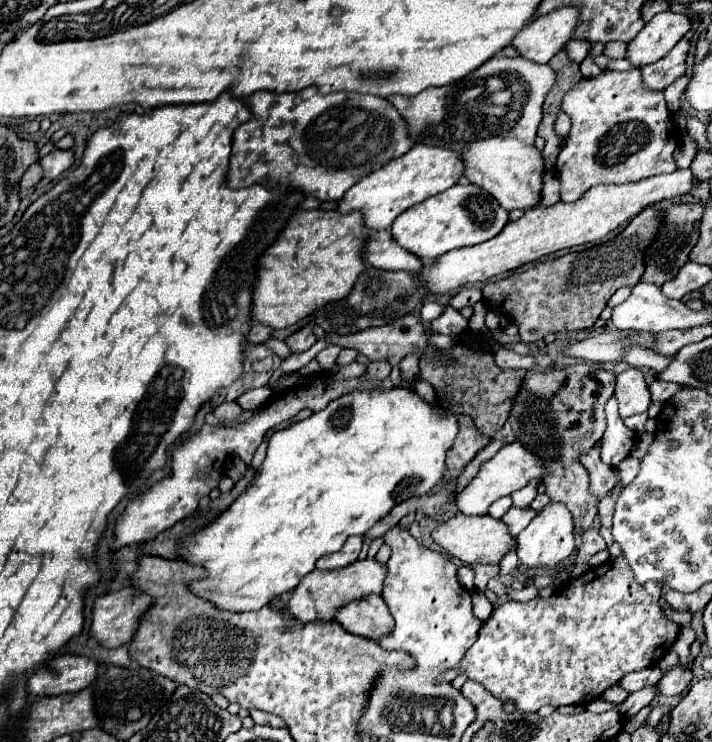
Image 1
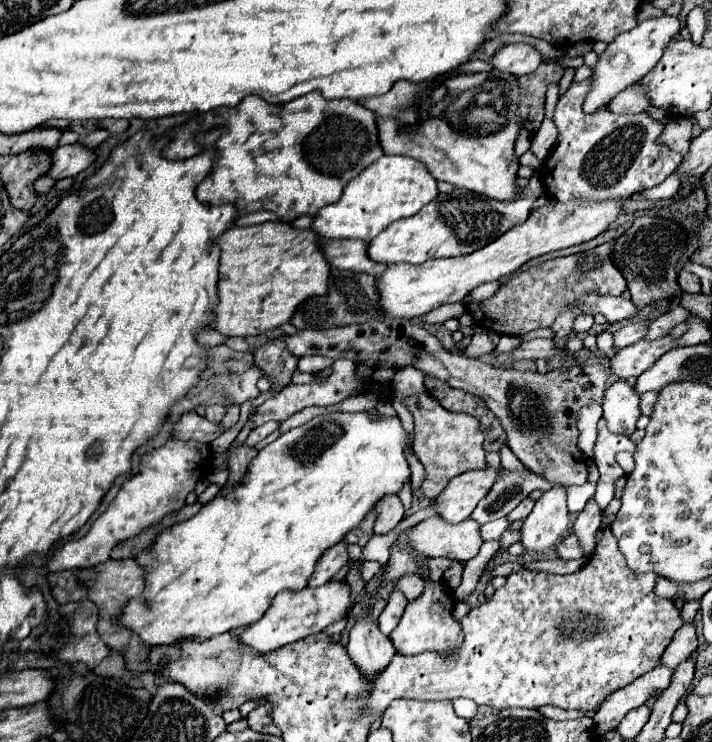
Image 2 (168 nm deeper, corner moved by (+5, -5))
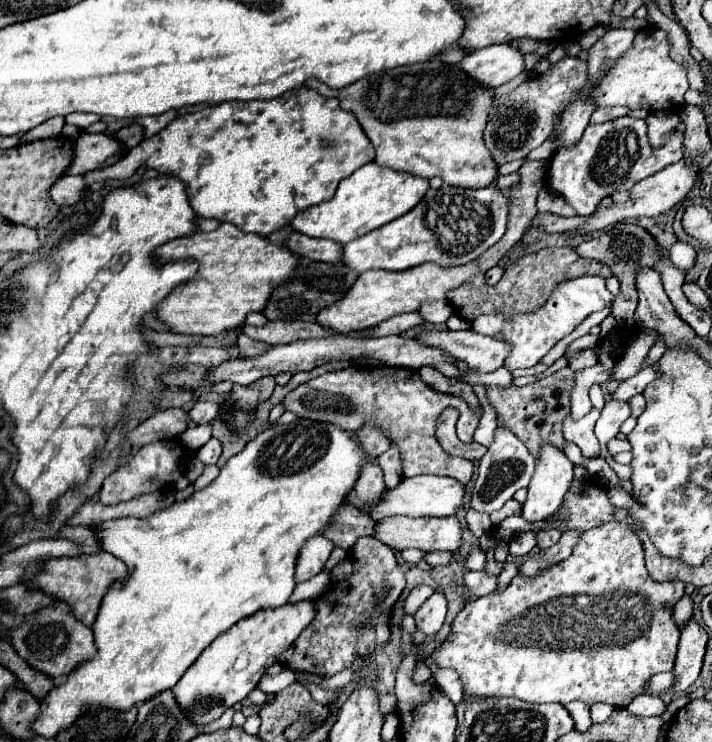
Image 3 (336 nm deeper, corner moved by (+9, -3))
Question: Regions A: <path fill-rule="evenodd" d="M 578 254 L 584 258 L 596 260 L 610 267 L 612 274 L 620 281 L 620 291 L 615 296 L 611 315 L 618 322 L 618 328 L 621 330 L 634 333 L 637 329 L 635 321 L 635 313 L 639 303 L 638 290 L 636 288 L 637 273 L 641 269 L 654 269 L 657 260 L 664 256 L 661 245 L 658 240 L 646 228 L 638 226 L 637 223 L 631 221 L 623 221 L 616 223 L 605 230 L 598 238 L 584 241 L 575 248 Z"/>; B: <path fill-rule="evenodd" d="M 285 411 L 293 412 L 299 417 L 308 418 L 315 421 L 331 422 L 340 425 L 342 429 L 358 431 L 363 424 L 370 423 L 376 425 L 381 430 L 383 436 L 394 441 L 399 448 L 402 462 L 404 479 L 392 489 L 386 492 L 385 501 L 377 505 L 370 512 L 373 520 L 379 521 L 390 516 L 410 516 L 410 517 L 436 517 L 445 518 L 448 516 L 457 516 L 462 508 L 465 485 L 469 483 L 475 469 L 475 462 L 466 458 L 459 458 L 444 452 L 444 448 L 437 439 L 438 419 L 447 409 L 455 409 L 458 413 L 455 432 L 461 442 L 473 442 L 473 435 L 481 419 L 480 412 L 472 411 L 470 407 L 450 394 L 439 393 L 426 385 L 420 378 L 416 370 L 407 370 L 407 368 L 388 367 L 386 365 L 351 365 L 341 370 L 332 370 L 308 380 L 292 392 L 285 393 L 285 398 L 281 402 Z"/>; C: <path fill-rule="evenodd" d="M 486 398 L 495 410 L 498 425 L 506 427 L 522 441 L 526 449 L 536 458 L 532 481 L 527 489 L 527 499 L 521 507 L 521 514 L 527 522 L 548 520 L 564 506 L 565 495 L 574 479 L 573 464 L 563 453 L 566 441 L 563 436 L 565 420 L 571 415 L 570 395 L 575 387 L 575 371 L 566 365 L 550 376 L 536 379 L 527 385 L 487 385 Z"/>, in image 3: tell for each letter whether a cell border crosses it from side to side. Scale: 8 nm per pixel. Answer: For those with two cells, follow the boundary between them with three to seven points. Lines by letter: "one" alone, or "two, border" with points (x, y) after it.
A: one
B: two, border (405, 477), (421, 474), (442, 474), (453, 477), (465, 484)
C: two, border (562, 451), (554, 445), (545, 444), (541, 448), (537, 459)

